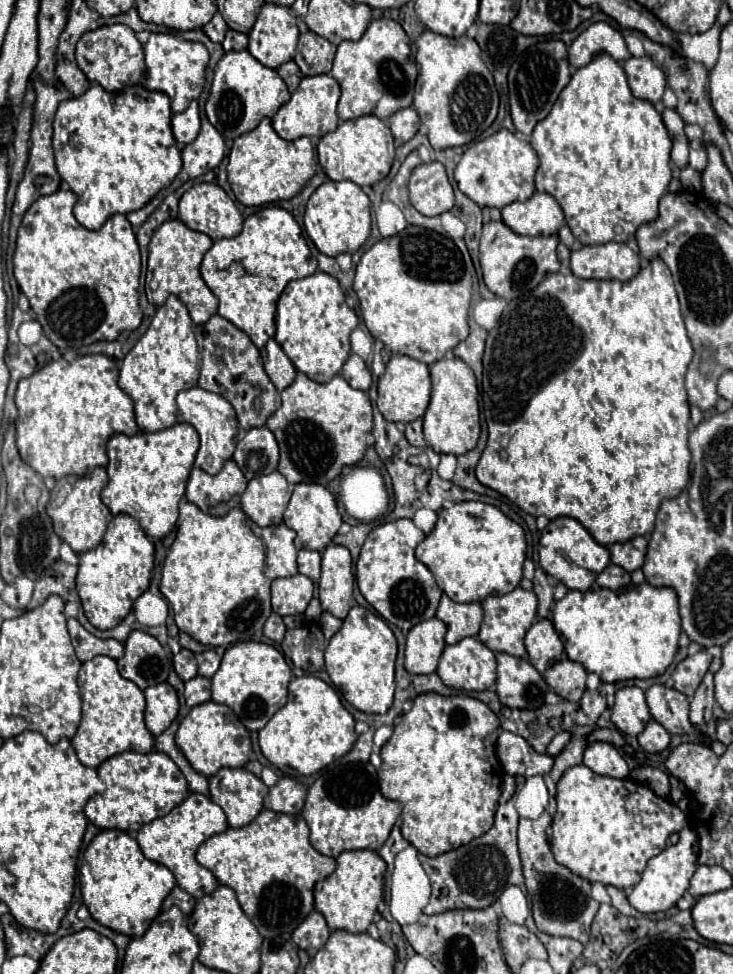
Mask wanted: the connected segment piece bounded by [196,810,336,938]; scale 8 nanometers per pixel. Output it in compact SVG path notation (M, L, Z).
M262 810L248 826L228 828L226 832L214 834L206 842L202 842L196 860L204 868L208 868L220 884L230 886L236 892L242 910L264 938L292 934L294 928L298 928L298 924L314 910L314 884L330 876L336 868L336 860L316 852L310 846L308 836L308 824L300 814L278 814L272 810Z

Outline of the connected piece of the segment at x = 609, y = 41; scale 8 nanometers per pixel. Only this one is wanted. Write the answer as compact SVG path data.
M606 22L590 24L568 48L568 60L574 68L588 64L598 52L614 56L614 60L626 60L630 56L622 34Z

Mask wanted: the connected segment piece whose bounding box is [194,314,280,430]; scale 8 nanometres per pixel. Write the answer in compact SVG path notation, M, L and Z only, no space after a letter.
M214 314L206 324L196 326L194 334L202 354L202 372L198 378L198 386L224 396L234 406L238 422L244 430L266 426L270 414L280 408L280 392L274 388L268 374L264 372L260 352L252 344L252 340L218 314Z

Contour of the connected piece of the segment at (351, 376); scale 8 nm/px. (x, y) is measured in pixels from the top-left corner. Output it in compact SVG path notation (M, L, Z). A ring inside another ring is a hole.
M350 354L350 358L346 360L340 374L346 378L346 382L352 388L358 388L362 392L368 392L368 388L372 384L372 374L370 374L366 362L358 354Z

